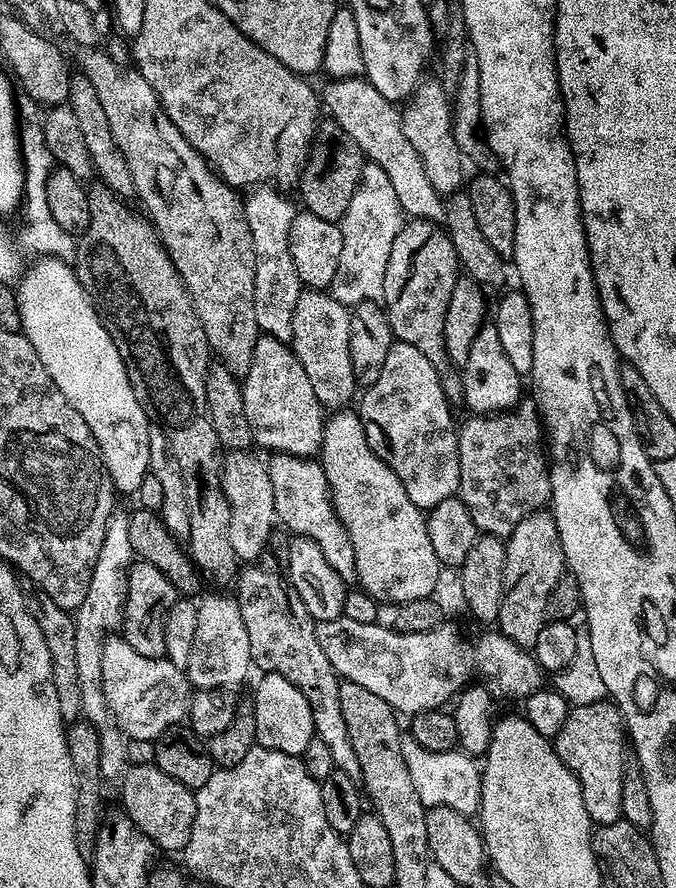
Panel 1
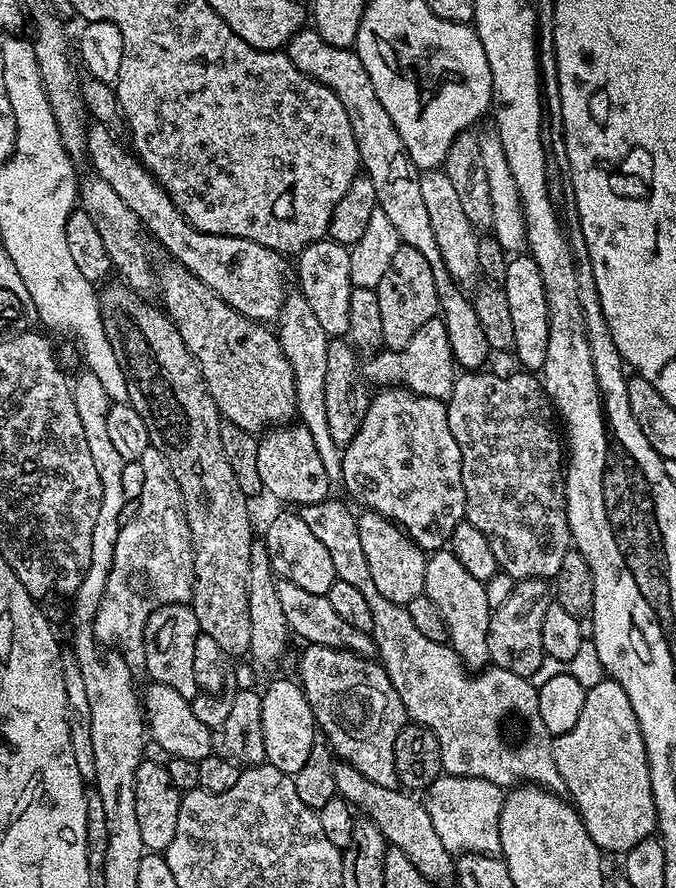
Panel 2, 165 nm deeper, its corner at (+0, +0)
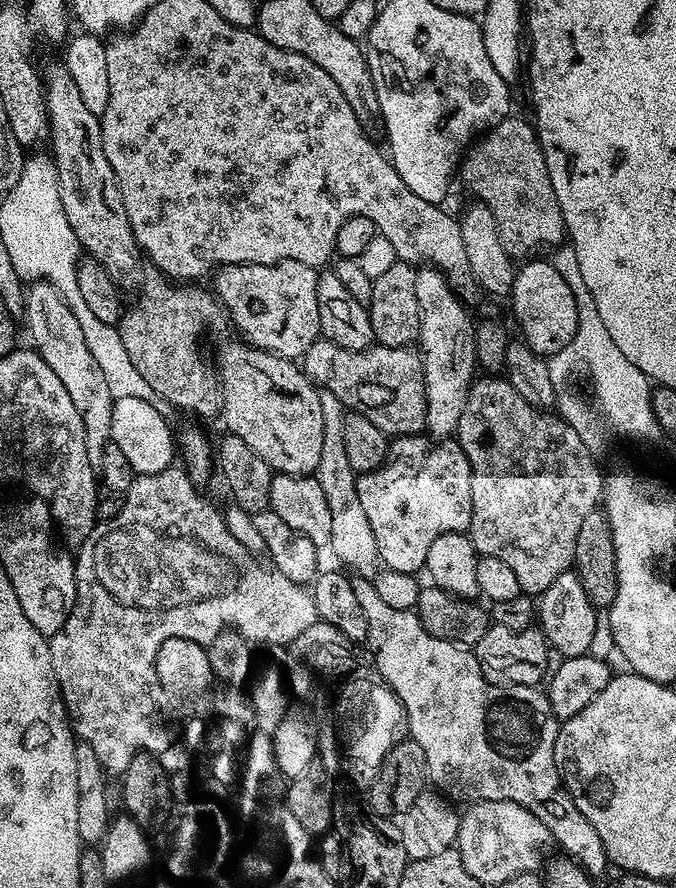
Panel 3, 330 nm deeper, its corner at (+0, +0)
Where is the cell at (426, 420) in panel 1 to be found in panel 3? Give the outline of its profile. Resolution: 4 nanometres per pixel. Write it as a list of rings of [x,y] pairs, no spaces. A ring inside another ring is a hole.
[[[424,434],[395,437],[388,445],[384,465],[373,472],[359,473],[356,478],[358,499],[362,501],[362,510],[370,521],[370,530],[374,530],[374,542],[378,542],[380,564],[393,572],[419,573],[424,568],[426,550],[430,550],[430,542],[434,542],[434,538],[447,532],[464,534],[470,526],[470,462],[455,439],[441,439],[433,448],[431,442]]]

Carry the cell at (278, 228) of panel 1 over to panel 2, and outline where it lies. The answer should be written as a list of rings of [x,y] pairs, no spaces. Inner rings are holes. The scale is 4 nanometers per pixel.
[[[299,290],[293,291],[284,299],[278,317],[279,324],[280,345],[294,370],[296,416],[312,435],[318,455],[322,457],[322,463],[326,468],[326,474],[332,482],[339,481],[342,449],[336,445],[330,435],[330,425],[326,419],[326,350],[330,338],[326,330],[322,330],[314,310],[310,310],[310,302]]]

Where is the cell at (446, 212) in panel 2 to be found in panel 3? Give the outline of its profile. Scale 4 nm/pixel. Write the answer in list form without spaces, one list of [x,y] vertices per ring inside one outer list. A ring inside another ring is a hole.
[[[421,267],[416,274],[416,289],[420,315],[418,351],[426,386],[424,426],[433,437],[448,438],[455,433],[458,418],[462,418],[462,410],[466,410],[468,390],[474,383],[475,372],[478,372],[476,324],[471,314],[464,309],[467,308],[465,301],[456,295],[453,285],[439,267]]]

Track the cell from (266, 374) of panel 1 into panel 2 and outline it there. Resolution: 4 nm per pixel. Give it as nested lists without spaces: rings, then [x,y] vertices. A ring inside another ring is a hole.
[[[283,424],[269,429],[259,439],[257,467],[265,491],[296,504],[294,506],[319,504],[331,495],[332,481],[326,474],[312,435],[303,424]]]

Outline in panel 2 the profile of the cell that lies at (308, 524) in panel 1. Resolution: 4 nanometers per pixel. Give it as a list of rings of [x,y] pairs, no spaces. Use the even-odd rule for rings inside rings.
[[[327,498],[319,504],[303,505],[298,513],[303,522],[310,526],[318,541],[329,551],[336,579],[353,584],[364,595],[366,602],[370,602],[370,614],[374,614],[371,636],[376,641],[379,663],[383,664],[394,690],[398,690],[398,698],[402,698],[405,713],[415,723],[426,726],[438,738],[442,750],[443,771],[450,776],[486,778],[486,782],[494,782],[505,790],[527,782],[538,784],[550,792],[563,793],[562,774],[558,774],[558,766],[554,766],[554,737],[550,730],[546,730],[546,725],[542,723],[542,713],[538,711],[537,685],[533,684],[529,677],[510,674],[510,670],[495,666],[473,674],[460,661],[460,655],[453,650],[451,644],[430,642],[430,638],[424,637],[414,627],[407,607],[390,602],[390,598],[382,598],[378,586],[374,586],[374,577],[370,575],[370,565],[366,562],[366,553],[362,550],[362,538],[358,538],[357,513],[352,513],[342,501],[334,499]]]

